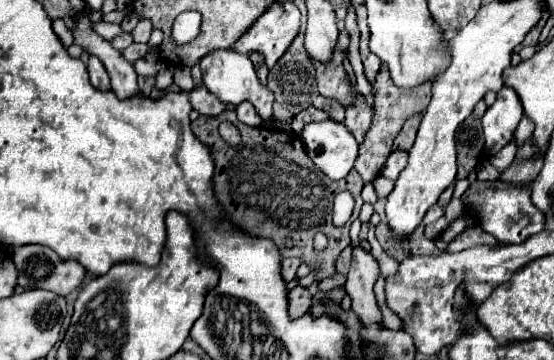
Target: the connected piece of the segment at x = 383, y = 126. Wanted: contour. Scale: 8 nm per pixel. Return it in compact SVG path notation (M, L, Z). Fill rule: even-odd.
M382 68L378 72L378 76L376 76L372 94L374 94L374 110L376 110L376 116L374 116L374 122L372 122L368 134L366 134L364 144L360 146L360 152L358 152L358 158L356 158L356 164L354 164L354 170L362 176L364 182L370 182L370 180L374 180L380 174L386 158L390 156L392 142L398 136L404 120L408 116L412 116L412 114L420 114L420 112L426 110L426 106L430 102L430 96L432 96L432 82L424 82L424 84L420 84L416 88L404 90L404 88L394 86L388 68Z

